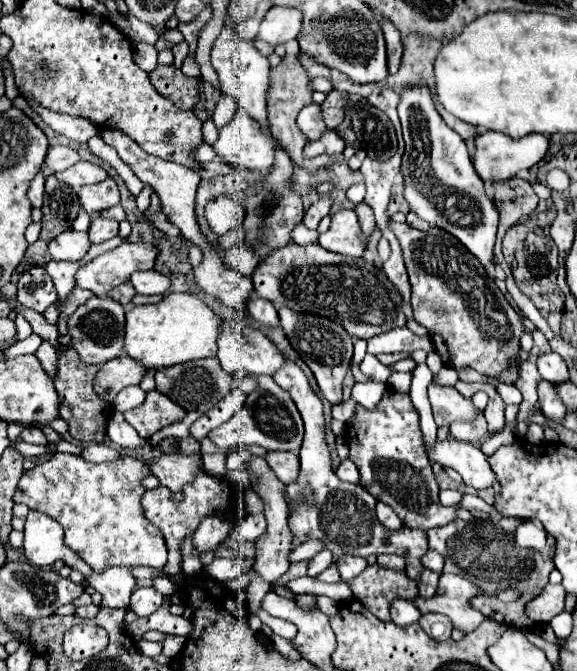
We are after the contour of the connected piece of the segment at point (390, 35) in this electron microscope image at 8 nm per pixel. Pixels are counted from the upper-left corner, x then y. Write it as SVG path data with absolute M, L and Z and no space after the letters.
M388 21L382 23L382 31L386 37L386 53L388 53L388 73L396 73L398 65L400 65L400 57L402 57L402 41L400 41L400 33L396 31L396 27Z

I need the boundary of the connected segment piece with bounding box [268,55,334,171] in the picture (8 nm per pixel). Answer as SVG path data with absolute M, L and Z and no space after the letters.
M286 55L282 59L282 63L276 69L272 69L270 81L272 81L272 85L268 89L268 121L270 121L270 129L272 129L272 135L276 137L276 141L280 141L282 149L290 155L290 159L298 167L304 167L306 171L320 171L324 167L330 167L334 163L334 159L330 155L321 154L314 159L304 159L302 157L302 147L306 145L306 137L296 127L296 115L304 105L312 103L312 89L308 85L310 77L300 67L296 55Z

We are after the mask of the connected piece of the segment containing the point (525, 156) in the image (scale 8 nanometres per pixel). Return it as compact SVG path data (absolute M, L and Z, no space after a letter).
M484 131L474 137L476 153L474 153L474 169L484 181L506 181L512 179L518 171L530 169L542 161L548 151L548 137L546 135L524 135L524 139L510 139L508 135L496 131Z

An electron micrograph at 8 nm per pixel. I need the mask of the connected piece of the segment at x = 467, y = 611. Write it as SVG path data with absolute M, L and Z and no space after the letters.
M440 575L438 587L440 593L436 593L432 599L418 597L414 601L420 613L440 613L452 621L454 629L462 629L464 633L474 631L482 623L484 615L474 611L468 601L482 595L480 587L460 575Z

